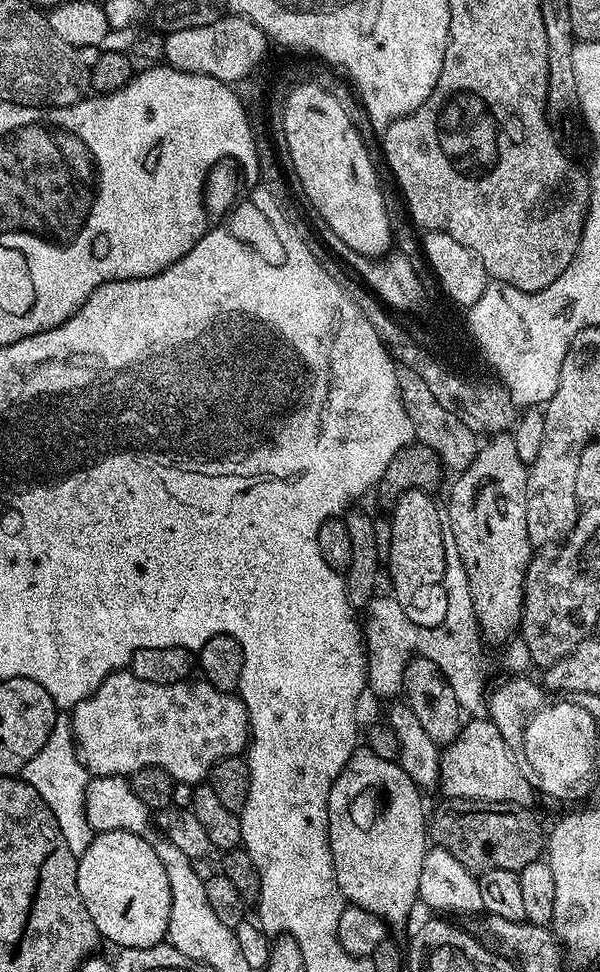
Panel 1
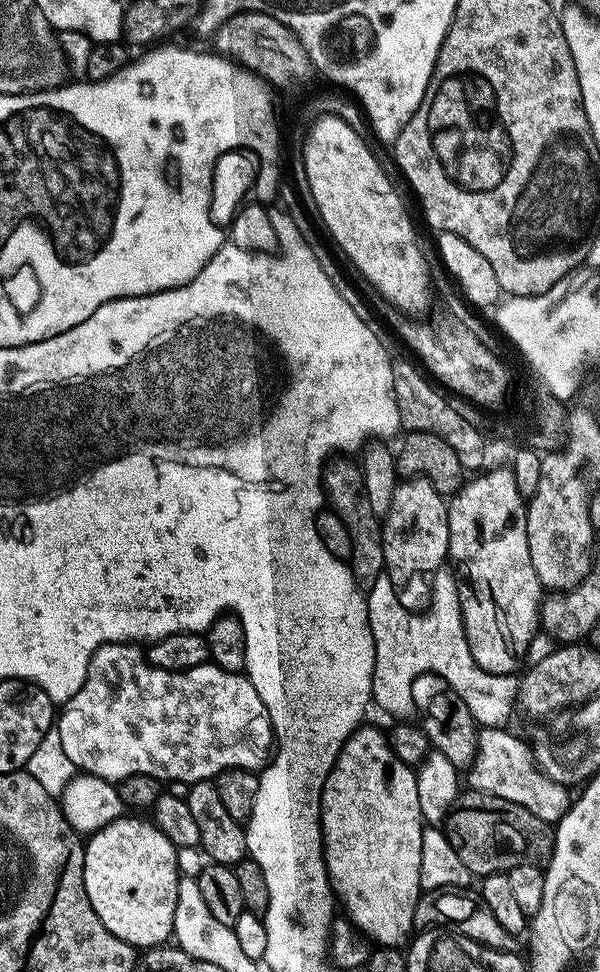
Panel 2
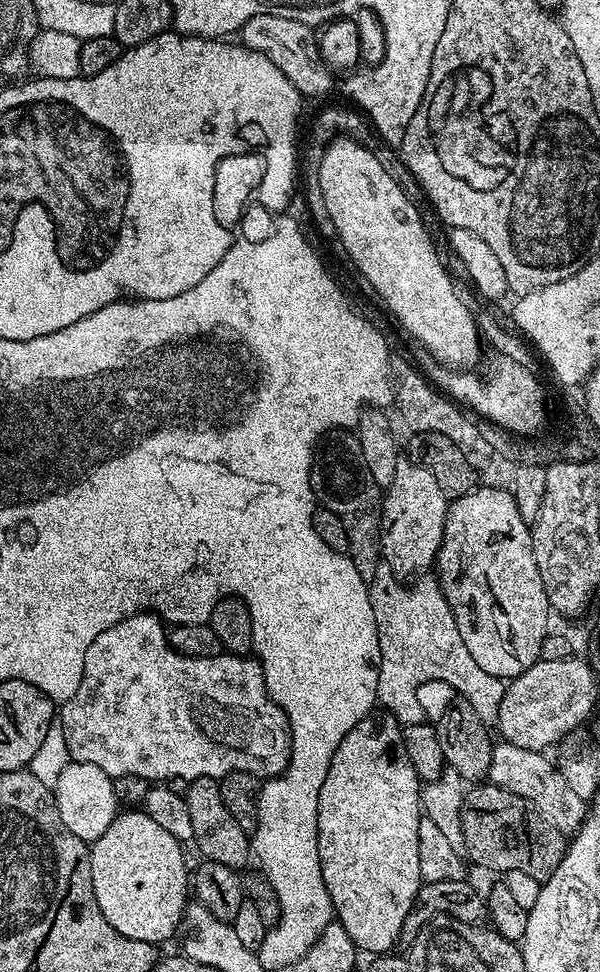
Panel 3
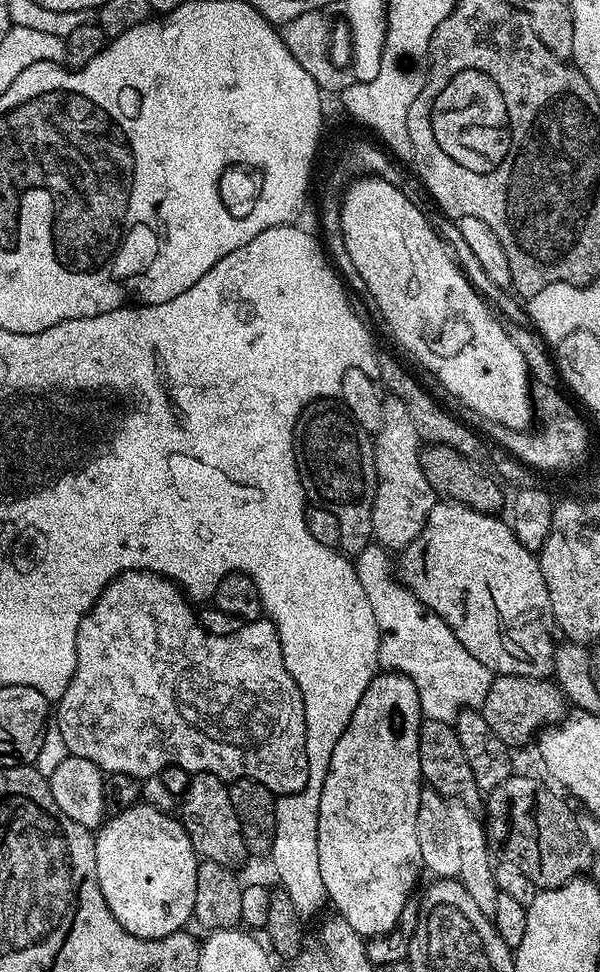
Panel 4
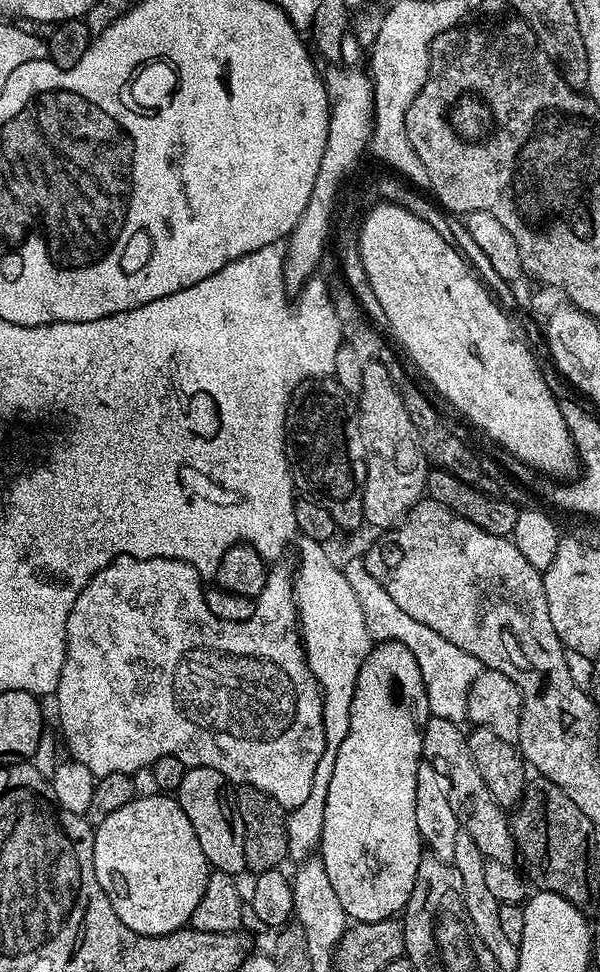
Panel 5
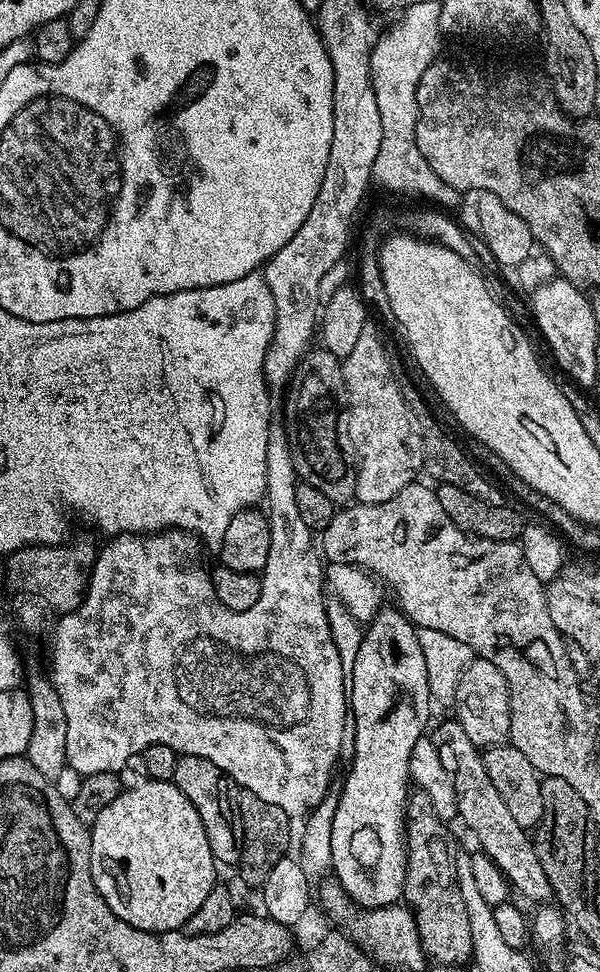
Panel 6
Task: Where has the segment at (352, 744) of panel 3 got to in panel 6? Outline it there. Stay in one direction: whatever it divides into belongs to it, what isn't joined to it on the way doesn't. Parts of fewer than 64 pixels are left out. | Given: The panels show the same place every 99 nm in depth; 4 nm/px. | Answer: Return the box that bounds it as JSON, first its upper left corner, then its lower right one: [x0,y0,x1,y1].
[331,614,426,908]

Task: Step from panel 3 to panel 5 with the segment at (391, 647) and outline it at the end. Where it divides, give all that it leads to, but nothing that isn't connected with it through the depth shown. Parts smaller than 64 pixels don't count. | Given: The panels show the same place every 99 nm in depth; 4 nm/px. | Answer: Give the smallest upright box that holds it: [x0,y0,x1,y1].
[343,559,482,725]

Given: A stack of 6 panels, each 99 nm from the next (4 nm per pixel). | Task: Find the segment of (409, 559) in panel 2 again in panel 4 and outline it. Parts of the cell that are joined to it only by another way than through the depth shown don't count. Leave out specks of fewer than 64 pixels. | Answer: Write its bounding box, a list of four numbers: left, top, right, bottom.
[372,395,438,550]

